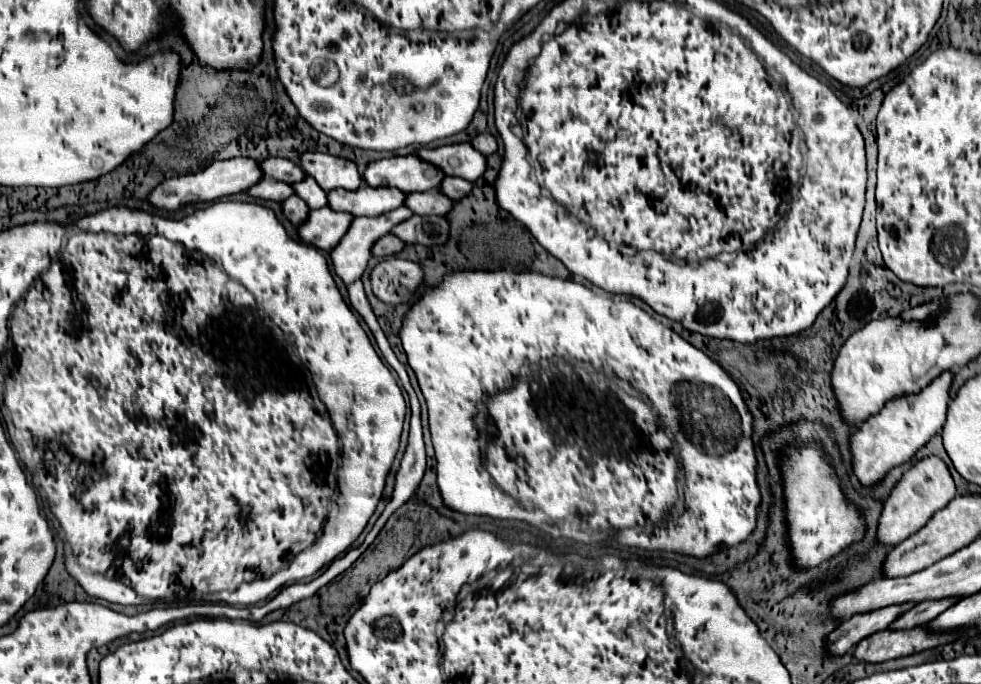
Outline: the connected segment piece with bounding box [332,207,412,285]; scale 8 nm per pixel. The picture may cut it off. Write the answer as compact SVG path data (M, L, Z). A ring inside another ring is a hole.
M398 207L378 217L356 217L348 229L348 235L344 235L332 249L336 275L340 275L346 285L358 281L372 257L372 243L390 233L396 223L410 219L410 215L412 211L408 211L408 207Z

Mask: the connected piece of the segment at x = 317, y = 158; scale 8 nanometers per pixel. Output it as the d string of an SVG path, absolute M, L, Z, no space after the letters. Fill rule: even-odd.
M304 153L300 167L306 171L306 175L314 177L324 191L338 187L352 191L364 185L362 173L350 159L332 157L326 153Z

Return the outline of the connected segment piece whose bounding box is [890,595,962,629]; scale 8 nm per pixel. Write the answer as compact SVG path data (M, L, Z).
M954 595L948 599L932 599L928 603L918 603L914 609L910 609L902 617L898 617L890 625L890 629L910 629L910 627L916 627L920 623L930 623L940 613L944 613L950 605L954 605L958 599L962 599L962 595Z

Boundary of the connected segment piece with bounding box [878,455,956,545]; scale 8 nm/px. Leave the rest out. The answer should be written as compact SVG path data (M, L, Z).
M924 457L920 461L914 463L914 467L910 467L900 481L894 485L890 497L884 503L884 511L880 515L880 525L878 525L878 539L890 545L898 545L904 539L908 539L910 535L914 535L916 531L920 531L928 519L940 511L944 507L944 503L952 501L956 497L956 485L954 479L950 475L948 465L936 457Z

